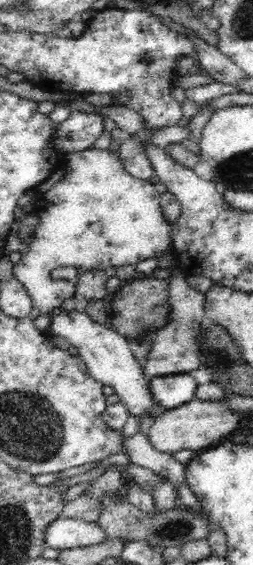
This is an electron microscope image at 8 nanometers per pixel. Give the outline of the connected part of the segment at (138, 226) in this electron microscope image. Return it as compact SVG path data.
M92 147L88 150L81 150L78 152L69 153L67 155L67 164L66 168L68 169L66 176L56 182L55 185L48 190L48 192L44 192L42 197L42 202L44 202L44 208L41 208L38 212L39 222L36 224L36 232L34 232L34 238L30 240L30 250L24 255L24 288L28 291L29 297L32 299L32 308L29 317L31 319L38 318L38 316L42 316L46 314L46 312L52 312L52 310L56 310L56 308L60 308L63 306L64 302L62 302L62 296L64 296L64 292L68 292L70 296L72 296L72 292L70 290L60 290L62 288L62 284L66 284L68 286L68 280L66 279L52 279L50 277L50 272L54 270L54 268L60 268L60 266L75 266L78 268L79 273L83 273L84 271L90 269L106 269L114 267L118 268L119 266L126 265L135 265L137 262L141 260L146 260L147 258L159 258L171 245L171 232L173 230L170 227L170 222L165 217L165 214L162 212L162 207L160 203L160 192L156 190L155 184L152 184L149 180L142 180L139 178L134 178L134 175L131 175L129 171L125 169L125 166L122 165L122 161L120 161L120 157L118 157L118 153L114 151L110 151L109 149L95 149Z

